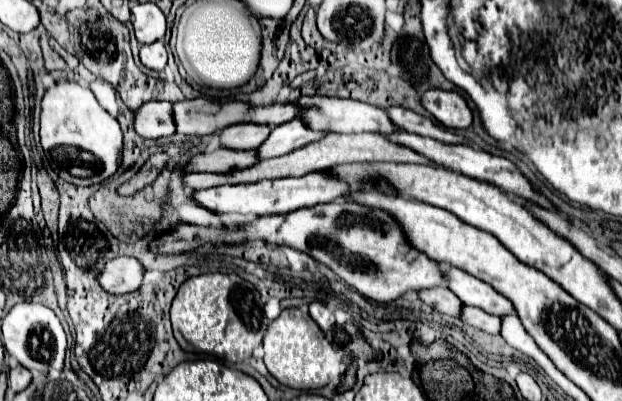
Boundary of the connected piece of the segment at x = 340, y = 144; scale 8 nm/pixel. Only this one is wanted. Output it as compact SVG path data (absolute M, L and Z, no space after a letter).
M329 134L319 142L307 144L305 148L297 148L291 154L273 158L273 160L261 160L259 164L231 172L231 184L245 184L245 182L259 182L259 180L275 180L275 178L287 178L287 176L305 176L315 170L329 170L341 164L353 164L353 162L397 162L397 164L425 164L425 166L439 166L433 164L433 160L425 160L425 156L417 156L417 152L411 152L411 148L401 148L399 144L393 144L381 134Z

